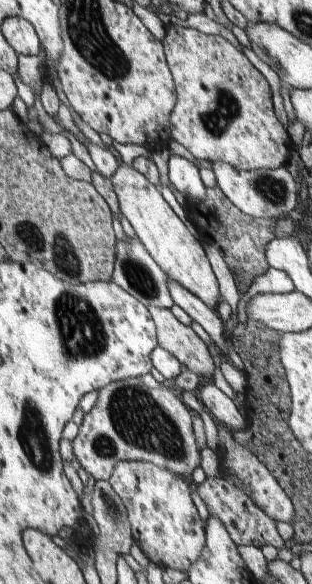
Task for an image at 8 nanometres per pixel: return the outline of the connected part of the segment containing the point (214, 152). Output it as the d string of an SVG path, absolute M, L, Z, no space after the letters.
M171 23L164 27L166 34L162 43L165 43L169 67L177 86L177 105L170 116L174 139L198 160L226 162L238 170L273 170L284 165L290 153L290 137L274 113L272 93L268 81L260 75L261 71L224 37Z

